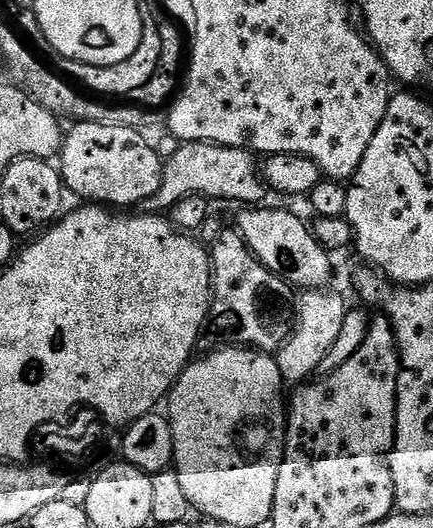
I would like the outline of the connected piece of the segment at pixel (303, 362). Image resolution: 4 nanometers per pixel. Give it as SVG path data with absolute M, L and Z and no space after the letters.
M324 288L309 290L298 295L299 306L297 302L293 310L291 335L287 337L283 347L277 351L277 361L284 383L306 383L318 371L321 360L329 356L329 348L333 348L333 340L337 340L338 334L341 333L341 324L345 324L349 306L329 291L330 289Z

